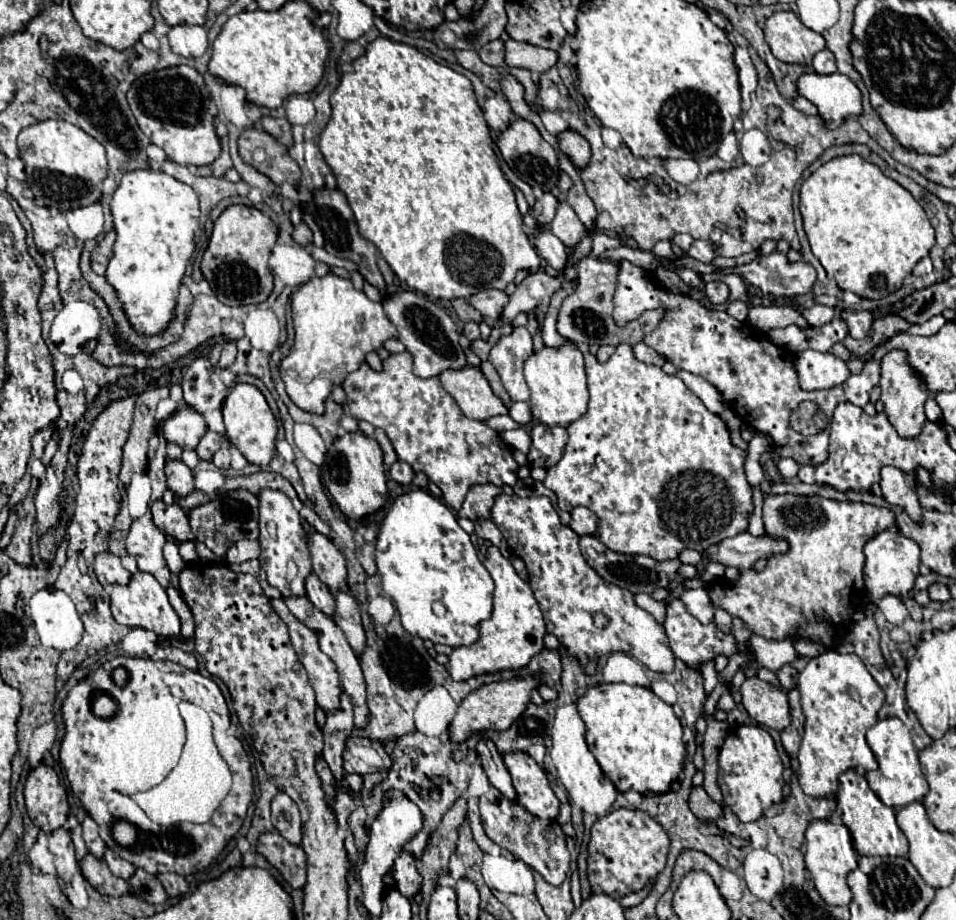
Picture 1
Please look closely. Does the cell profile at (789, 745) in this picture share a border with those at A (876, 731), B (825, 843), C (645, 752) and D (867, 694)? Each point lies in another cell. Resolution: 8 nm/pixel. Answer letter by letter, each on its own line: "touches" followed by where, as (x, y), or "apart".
A: apart
B: apart
C: apart
D: touches (804, 719)

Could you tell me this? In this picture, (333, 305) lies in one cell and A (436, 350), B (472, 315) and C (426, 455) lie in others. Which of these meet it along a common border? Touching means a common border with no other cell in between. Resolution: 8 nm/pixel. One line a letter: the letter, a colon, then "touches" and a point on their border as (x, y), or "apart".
A: touches (389, 319)
B: apart
C: touches (352, 371)

